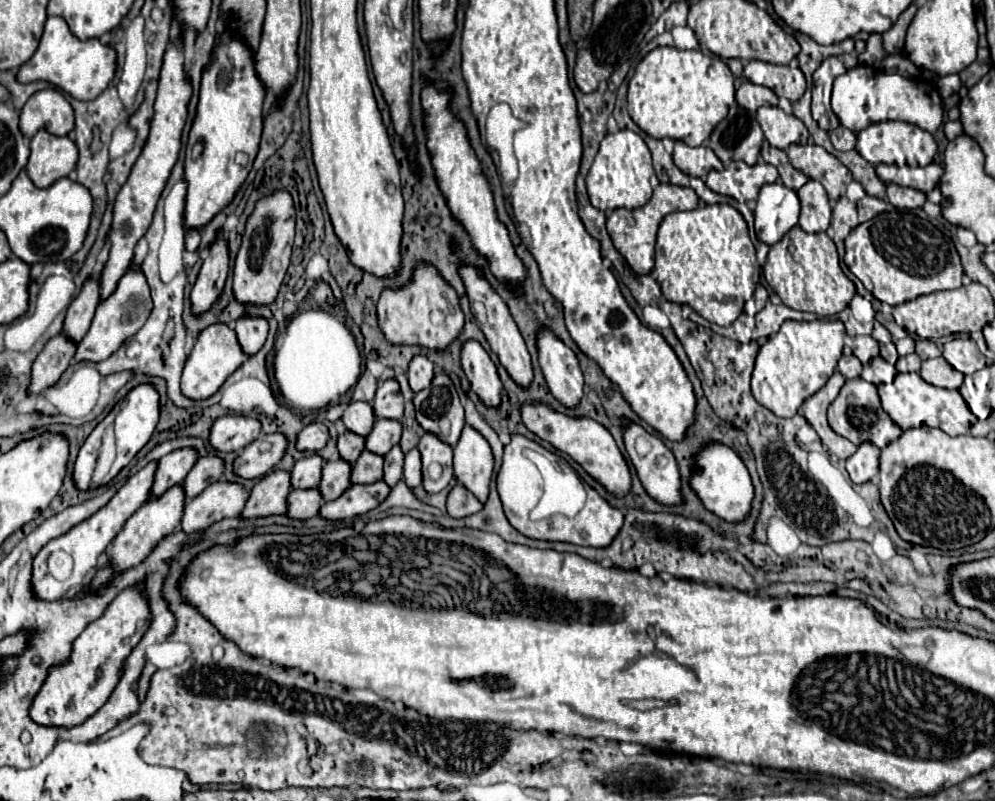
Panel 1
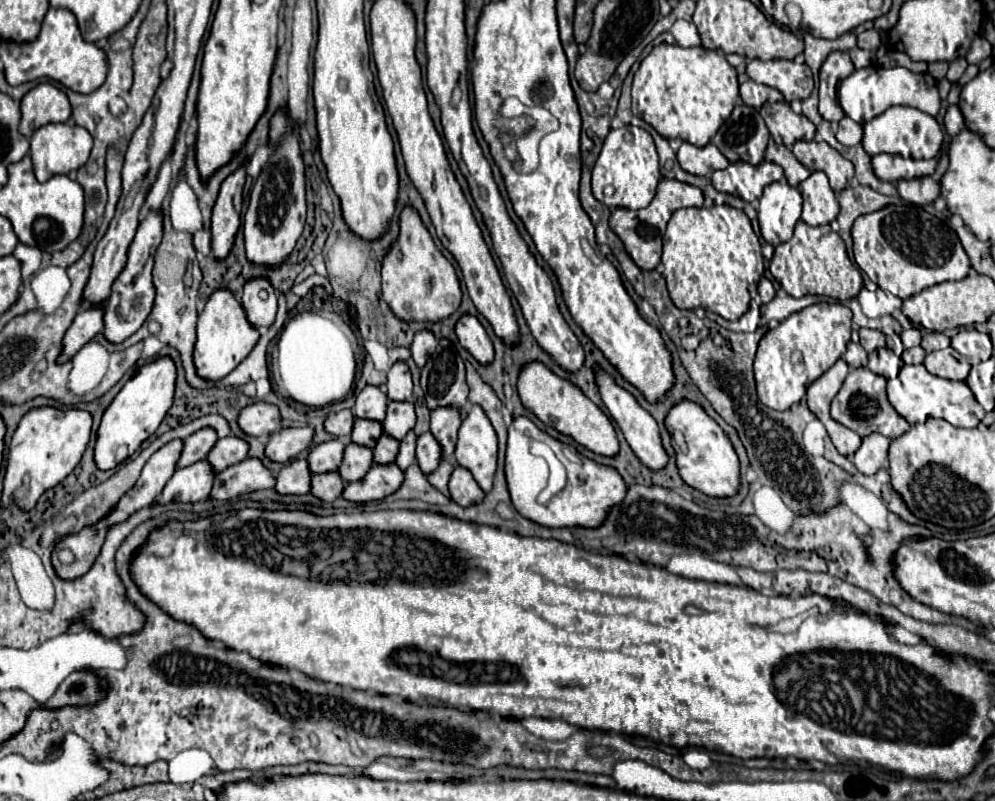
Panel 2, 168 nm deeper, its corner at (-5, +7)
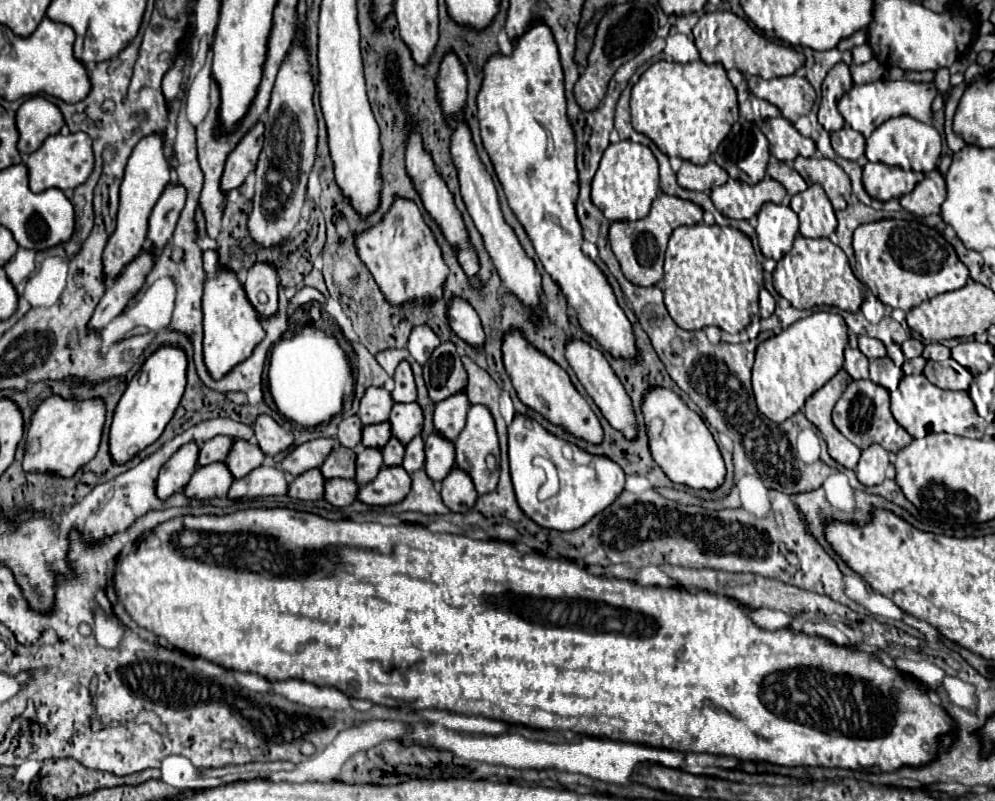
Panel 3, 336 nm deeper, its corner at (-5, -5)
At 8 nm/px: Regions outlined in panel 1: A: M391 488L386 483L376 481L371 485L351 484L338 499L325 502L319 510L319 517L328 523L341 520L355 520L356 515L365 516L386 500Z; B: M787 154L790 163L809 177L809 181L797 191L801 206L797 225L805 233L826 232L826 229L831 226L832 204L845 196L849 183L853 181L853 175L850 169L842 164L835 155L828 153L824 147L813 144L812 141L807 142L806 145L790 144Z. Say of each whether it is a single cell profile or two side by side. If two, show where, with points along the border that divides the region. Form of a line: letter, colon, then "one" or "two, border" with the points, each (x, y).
A: one
B: two, border (809, 179), (817, 180), (823, 186), (827, 199), (832, 203)

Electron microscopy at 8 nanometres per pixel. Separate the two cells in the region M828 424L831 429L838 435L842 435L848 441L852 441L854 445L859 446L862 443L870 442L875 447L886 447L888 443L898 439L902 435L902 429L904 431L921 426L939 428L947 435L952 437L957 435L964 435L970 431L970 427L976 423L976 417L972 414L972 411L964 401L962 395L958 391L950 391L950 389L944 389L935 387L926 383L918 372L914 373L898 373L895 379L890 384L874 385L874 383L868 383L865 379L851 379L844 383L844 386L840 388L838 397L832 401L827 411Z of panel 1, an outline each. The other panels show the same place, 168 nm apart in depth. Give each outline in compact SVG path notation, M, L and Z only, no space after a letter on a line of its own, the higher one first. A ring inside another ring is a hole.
M918 372L898 373L892 383L878 385L877 390L882 408L904 431L927 426L939 428L947 435L954 437L968 433L970 427L976 423L976 417L958 391L930 385L920 377Z
M861 378L847 380L844 383L844 386L840 388L838 397L830 404L827 419L835 433L842 435L848 441L852 441L856 446L870 442L882 450L888 443L895 441L902 435L902 428L898 427L898 424L894 423L882 408L877 385L868 383Z

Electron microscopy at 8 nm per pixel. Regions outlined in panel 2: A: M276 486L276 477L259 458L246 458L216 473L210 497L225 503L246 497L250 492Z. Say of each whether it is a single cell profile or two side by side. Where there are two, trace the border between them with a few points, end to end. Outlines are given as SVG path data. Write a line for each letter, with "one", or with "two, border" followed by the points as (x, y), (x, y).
A: one

